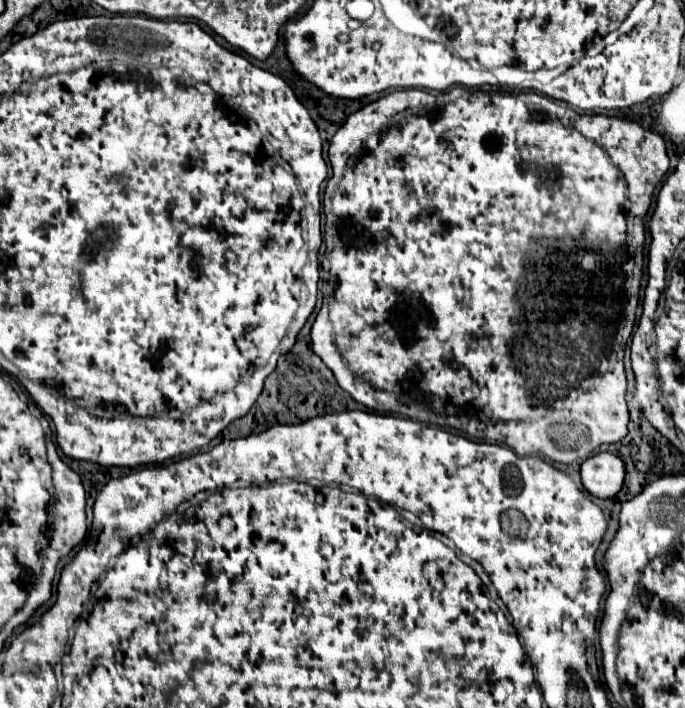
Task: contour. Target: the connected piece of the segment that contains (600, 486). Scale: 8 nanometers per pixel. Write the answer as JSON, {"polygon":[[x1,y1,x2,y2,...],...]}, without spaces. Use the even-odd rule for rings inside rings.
{"polygon":[[598,453,582,463,580,475,582,475,582,485,590,495,608,499,622,489,626,465,622,463,620,457,612,453]]}

